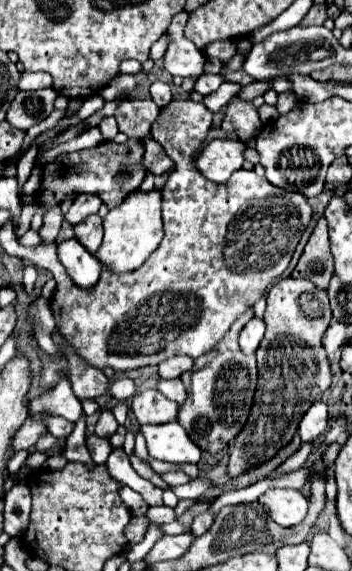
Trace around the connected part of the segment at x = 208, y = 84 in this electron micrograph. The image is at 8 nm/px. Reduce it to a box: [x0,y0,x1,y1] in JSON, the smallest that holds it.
[195,73,223,95]

